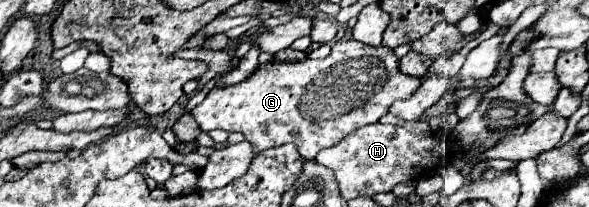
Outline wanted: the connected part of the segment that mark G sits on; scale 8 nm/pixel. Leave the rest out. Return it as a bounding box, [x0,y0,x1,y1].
[191,40,421,160]

